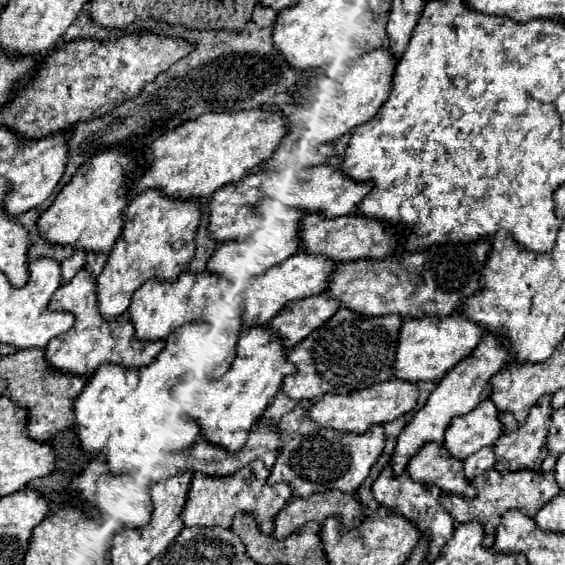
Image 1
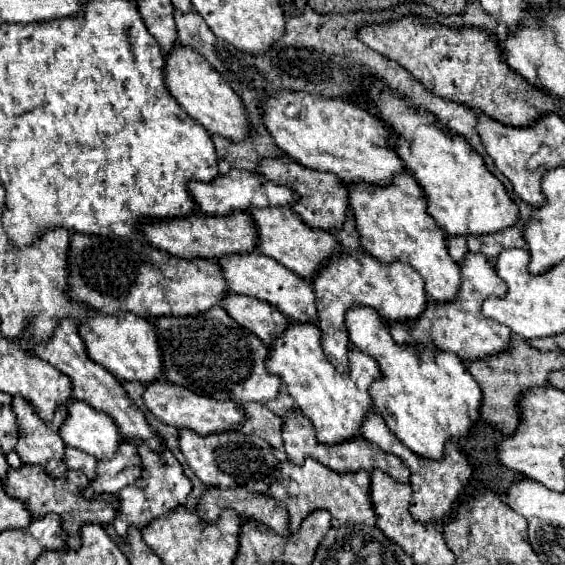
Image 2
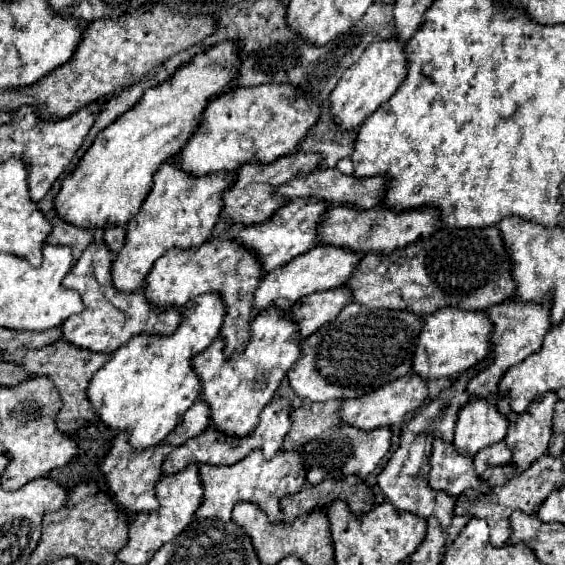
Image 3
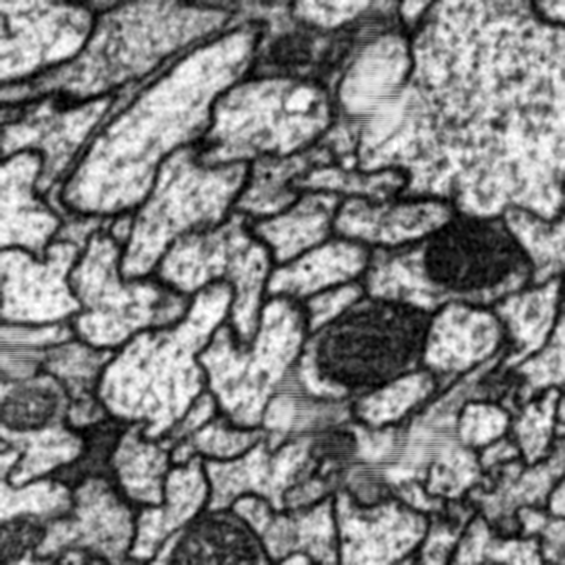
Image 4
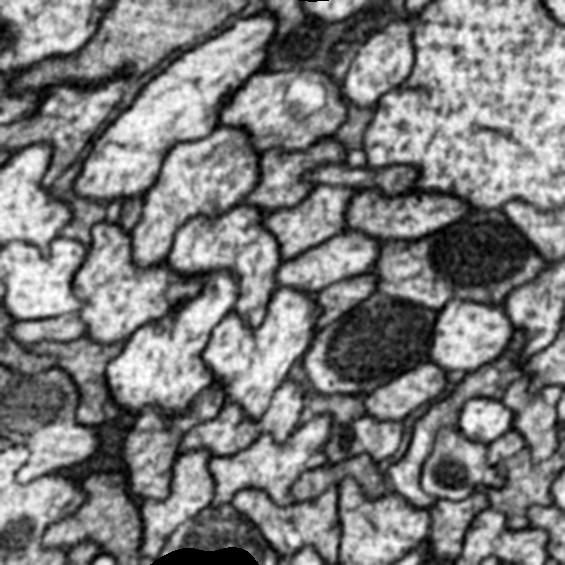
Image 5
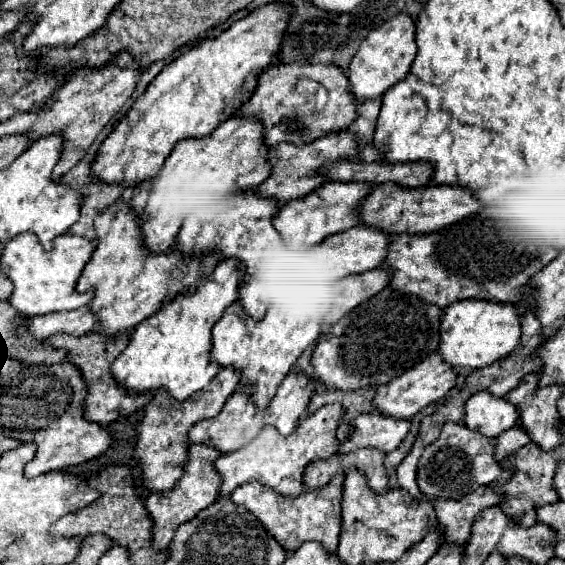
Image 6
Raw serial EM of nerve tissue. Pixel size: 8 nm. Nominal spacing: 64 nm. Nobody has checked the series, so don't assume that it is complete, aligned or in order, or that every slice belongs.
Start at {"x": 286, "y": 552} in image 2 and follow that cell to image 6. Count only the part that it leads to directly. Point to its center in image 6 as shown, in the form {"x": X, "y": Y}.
{"x": 314, "y": 517}

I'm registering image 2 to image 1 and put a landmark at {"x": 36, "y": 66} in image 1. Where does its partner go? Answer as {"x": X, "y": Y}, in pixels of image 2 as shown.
{"x": 525, "y": 61}

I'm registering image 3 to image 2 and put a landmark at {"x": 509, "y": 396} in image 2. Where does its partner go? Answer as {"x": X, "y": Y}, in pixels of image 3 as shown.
{"x": 55, "y": 396}

